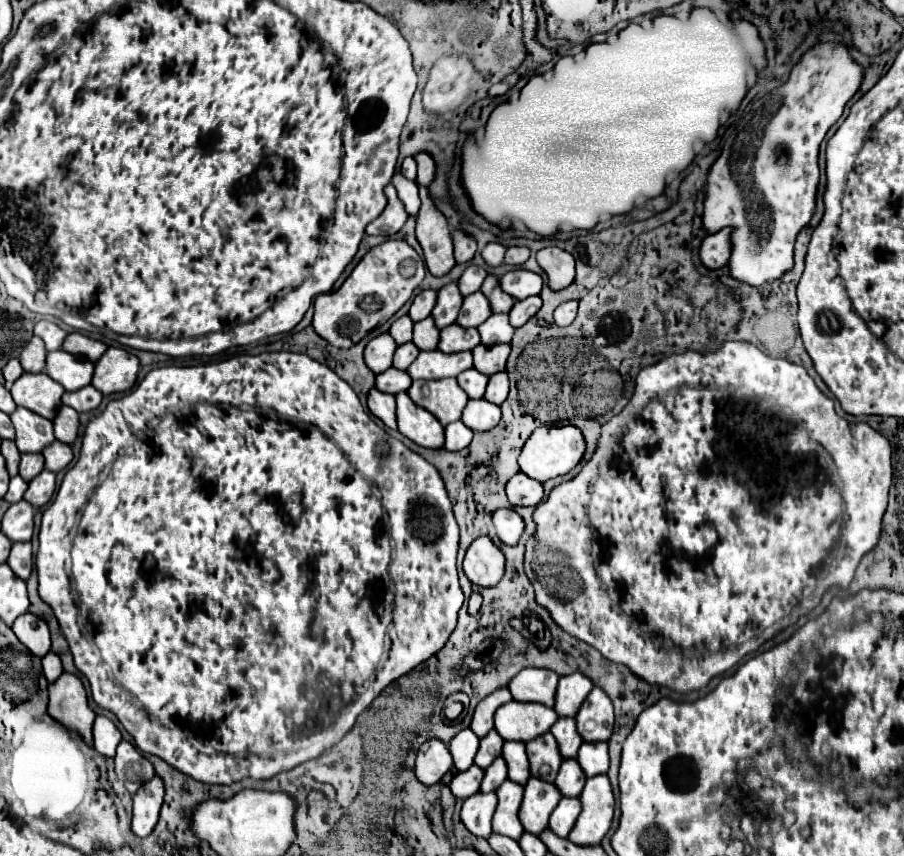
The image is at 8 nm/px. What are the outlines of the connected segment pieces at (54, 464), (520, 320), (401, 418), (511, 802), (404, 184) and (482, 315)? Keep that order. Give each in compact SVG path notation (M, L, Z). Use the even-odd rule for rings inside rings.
M53 442L51 446L47 446L43 450L43 456L45 456L45 468L51 470L51 472L63 470L73 460L71 446L61 444L61 442Z
M531 296L531 298L525 298L525 300L517 300L515 306L509 312L511 326L513 328L523 326L531 316L535 316L539 312L539 308L541 308L541 298L539 296Z
M407 392L397 394L397 424L399 432L425 448L441 448L445 428L423 406L417 406Z
M505 780L497 790L497 810L493 816L493 830L497 834L505 834L509 838L519 840L523 830L523 824L519 822L519 802L523 800L523 786L517 782Z
M395 172L391 184L395 186L399 199L403 202L409 216L416 216L421 206L418 185L407 180L401 172Z
M479 290L479 292L475 292L475 294L465 296L463 308L461 308L459 318L457 318L457 324L459 324L459 326L465 326L465 328L469 328L469 326L475 326L475 328L477 328L477 326L479 326L481 322L485 322L491 314L493 314L493 312L491 312L491 304L487 302L485 294Z

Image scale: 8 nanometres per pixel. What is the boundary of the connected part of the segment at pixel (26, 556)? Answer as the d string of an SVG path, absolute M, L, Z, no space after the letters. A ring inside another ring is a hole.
M17 542L17 544L13 544L7 564L11 566L11 570L21 580L27 580L29 574L31 574L31 568L33 568L33 548L31 548L31 542Z

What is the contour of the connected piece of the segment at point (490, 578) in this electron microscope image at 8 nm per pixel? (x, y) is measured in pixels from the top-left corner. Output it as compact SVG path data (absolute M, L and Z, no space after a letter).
M479 536L465 554L463 570L473 584L485 588L495 586L505 574L505 554L489 536Z

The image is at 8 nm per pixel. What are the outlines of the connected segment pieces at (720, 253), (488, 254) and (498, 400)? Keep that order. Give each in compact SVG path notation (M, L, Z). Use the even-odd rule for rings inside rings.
M731 228L709 234L701 244L701 262L707 268L723 268L731 256Z
M489 242L483 252L481 252L483 260L491 266L499 266L503 262L503 256L505 256L505 246L499 244L499 242Z
M507 372L493 374L489 378L489 384L487 384L485 400L493 402L493 404L503 404L503 400L507 398L507 392L509 392L509 376L507 376Z

